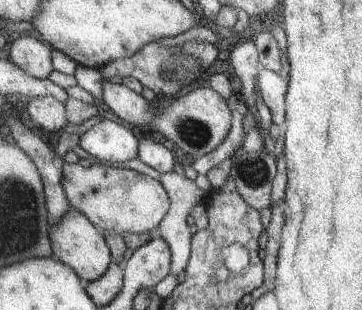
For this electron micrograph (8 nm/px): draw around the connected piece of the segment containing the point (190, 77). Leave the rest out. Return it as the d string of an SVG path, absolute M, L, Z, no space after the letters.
M191 37L191 40L186 41L185 44L179 44L172 48L154 42L145 44L143 49L134 56L112 61L98 70L104 80L136 78L143 87L149 87L158 96L167 94L175 99L179 95L185 95L188 89L197 87L197 82L201 82L201 78L205 78L205 74L209 74L209 70L213 70L213 66L217 66L215 60L218 52L219 46L197 41L194 37Z

